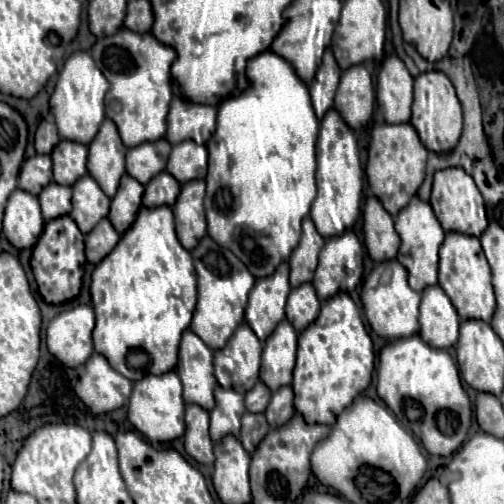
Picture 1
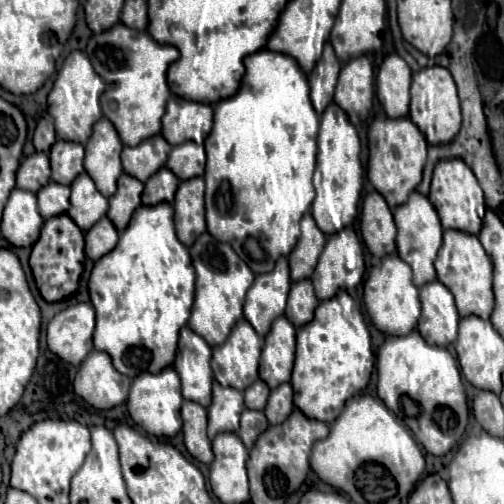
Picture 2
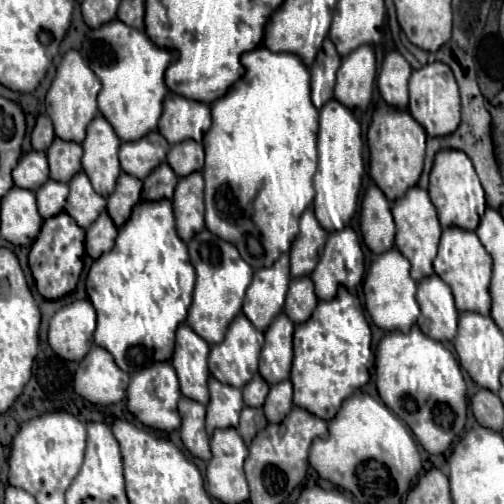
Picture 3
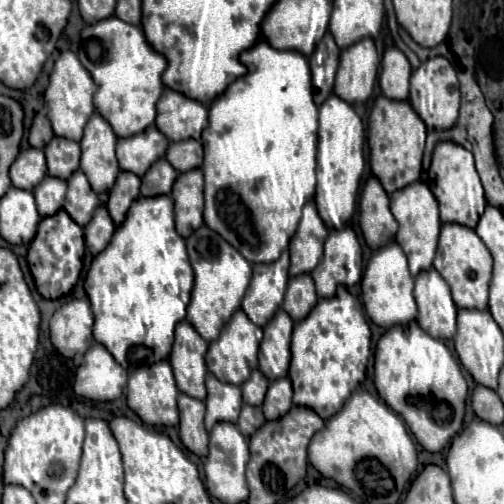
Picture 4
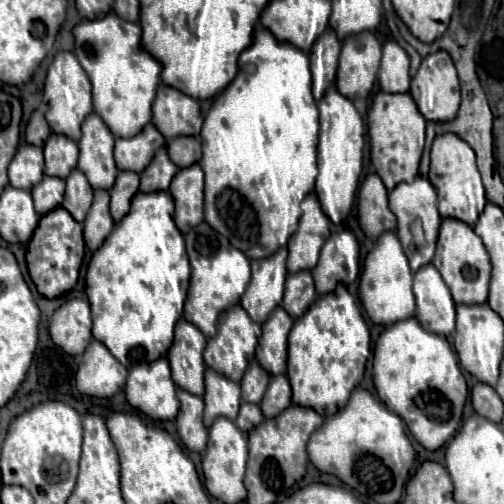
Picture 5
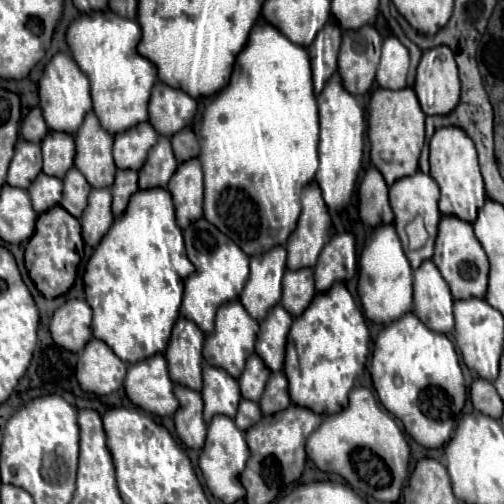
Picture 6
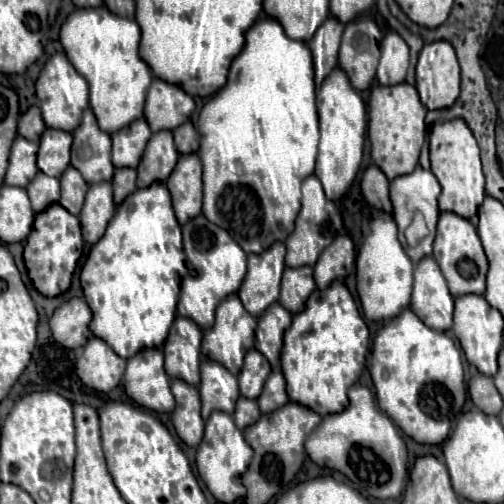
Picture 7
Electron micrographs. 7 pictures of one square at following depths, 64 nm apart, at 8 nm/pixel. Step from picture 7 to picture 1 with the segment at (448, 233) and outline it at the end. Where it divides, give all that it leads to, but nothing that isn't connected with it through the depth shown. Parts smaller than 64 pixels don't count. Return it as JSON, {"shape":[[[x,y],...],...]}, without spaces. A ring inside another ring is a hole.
{"shape":[[[448,232],[440,246],[440,276],[438,284],[450,296],[460,320],[482,320],[490,322],[496,310],[496,298],[492,290],[492,274],[482,252],[480,240],[474,236],[460,236],[458,232]]]}

